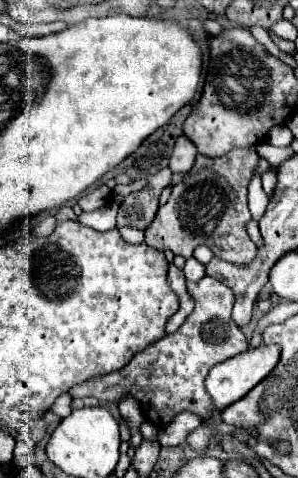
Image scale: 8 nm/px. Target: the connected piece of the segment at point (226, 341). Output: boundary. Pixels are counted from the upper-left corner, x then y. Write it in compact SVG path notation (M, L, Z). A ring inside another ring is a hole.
M210 275L202 277L196 283L186 281L186 287L194 299L194 309L176 333L154 341L152 347L146 347L144 351L134 355L134 359L122 371L100 375L88 379L86 383L74 385L68 391L70 397L96 397L100 401L118 401L122 399L122 395L130 393L140 401L144 417L160 429L166 427L180 411L198 413L202 419L210 417L210 397L204 389L204 379L208 371L214 365L236 357L238 353L244 353L248 349L248 343L240 327L232 321L234 295L230 287Z

